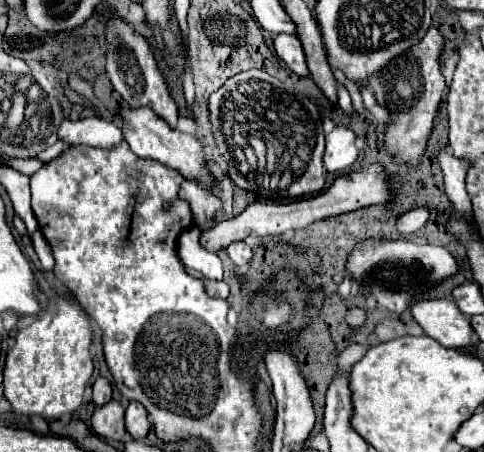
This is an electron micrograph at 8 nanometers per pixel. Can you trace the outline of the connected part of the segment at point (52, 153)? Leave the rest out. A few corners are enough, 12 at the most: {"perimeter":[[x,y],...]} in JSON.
{"perimeter":[[59,140],[55,148],[39,154],[41,162],[59,158],[71,144]]}

